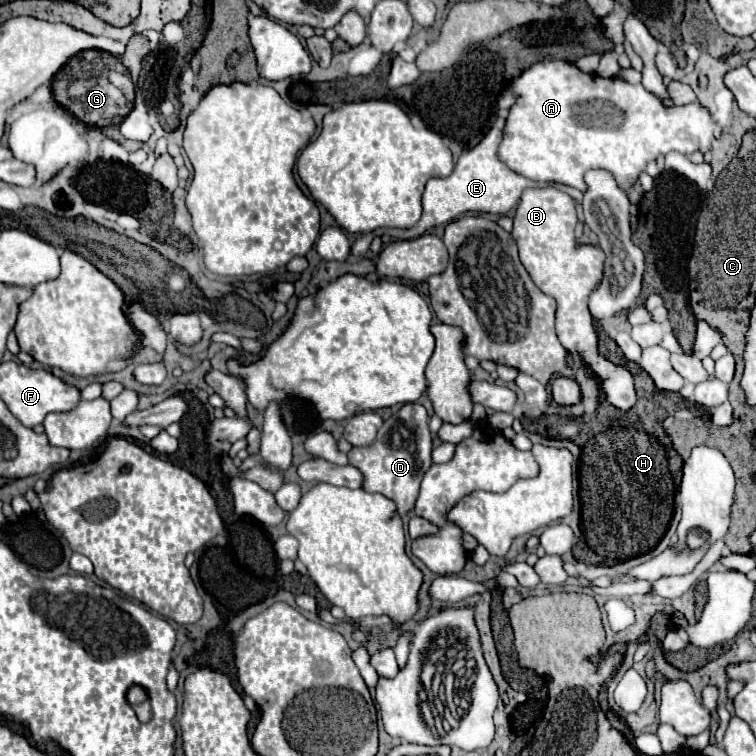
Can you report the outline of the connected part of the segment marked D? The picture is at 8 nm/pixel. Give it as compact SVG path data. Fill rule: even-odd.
M406 403L390 419L384 421L380 433L372 445L354 447L348 453L350 465L364 473L362 489L370 493L380 493L396 503L396 513L400 517L414 509L420 481L432 463L432 437L428 429L428 411L420 403Z

